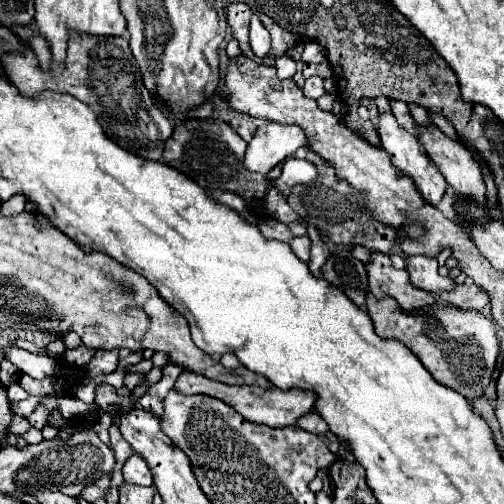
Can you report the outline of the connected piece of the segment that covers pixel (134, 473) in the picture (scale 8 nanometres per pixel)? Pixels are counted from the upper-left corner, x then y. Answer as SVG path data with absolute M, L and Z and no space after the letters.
M136 452L124 464L124 482L138 484L138 486L152 486L152 474L148 464Z

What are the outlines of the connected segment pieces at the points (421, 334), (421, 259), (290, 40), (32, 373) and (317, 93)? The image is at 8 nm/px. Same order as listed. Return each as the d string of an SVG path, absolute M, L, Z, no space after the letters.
M372 294L366 296L366 306L376 334L386 340L394 338L402 342L436 382L460 392L468 400L484 394L500 348L496 326L488 316L480 314L478 310L458 310L442 304L436 304L426 312L402 312L402 308L398 308L390 296L378 300Z
M408 256L406 272L414 288L420 288L432 294L444 292L454 286L454 282L448 276L438 274L438 262L436 258L430 258L430 256Z
M266 14L260 16L260 22L264 24L264 28L266 28L266 30L270 32L270 36L272 36L272 54L268 54L268 56L272 56L272 58L274 58L274 54L278 54L278 52L286 52L286 48L290 48L290 44L294 44L294 40L298 40L296 34L282 30L282 28L280 28L278 24L274 24L274 20L270 20Z
M6 346L4 348L4 358L10 360L20 372L28 374L30 378L46 378L50 372L58 370L58 360L42 354L32 354L26 350L20 350L18 346Z
M310 76L302 86L302 94L314 100L320 98L324 94L324 80L320 76Z

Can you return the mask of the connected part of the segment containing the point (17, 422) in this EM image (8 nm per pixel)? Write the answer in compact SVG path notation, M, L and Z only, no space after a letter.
M15 415L9 425L8 432L17 435L22 435L26 433L30 428L31 425L29 424L26 418Z

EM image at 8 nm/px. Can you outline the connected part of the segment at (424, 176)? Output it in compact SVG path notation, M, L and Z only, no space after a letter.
M390 112L378 114L376 132L378 132L378 136L380 136L380 148L384 148L384 150L390 154L392 164L394 164L398 170L402 170L404 174L408 174L408 176L416 182L418 192L422 194L422 198L424 198L428 204L436 206L436 204L442 200L444 192L446 192L446 180L444 180L444 176L438 172L438 168L432 164L432 160L430 160L428 154L424 152L422 144L418 142L418 138L412 136L410 132L402 130L402 128L398 128L398 122L394 120L394 116L392 116Z

